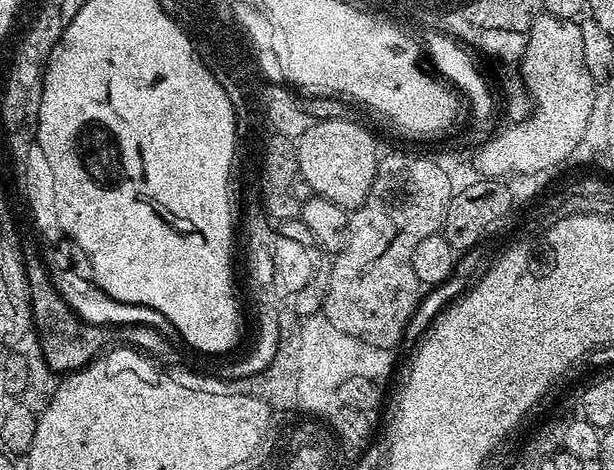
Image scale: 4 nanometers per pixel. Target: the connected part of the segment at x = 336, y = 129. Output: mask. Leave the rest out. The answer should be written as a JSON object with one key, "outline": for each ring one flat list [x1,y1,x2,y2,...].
{"outline":[[350,117,339,119,321,119,312,121,311,127,297,140,297,160,299,175,309,182,315,196,325,200,333,200,333,204,341,204,348,212,354,212,366,202,369,192,375,183,375,173,379,170,381,149,375,138,359,122,350,122]]}

